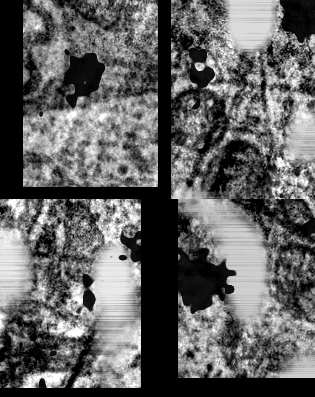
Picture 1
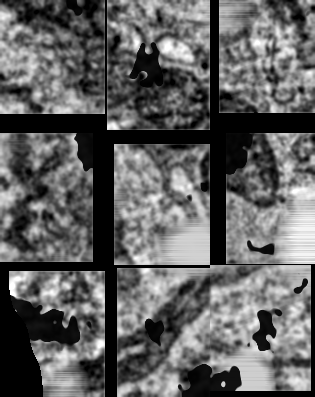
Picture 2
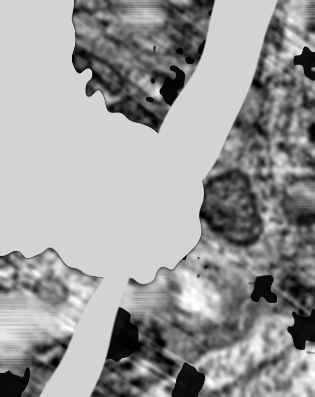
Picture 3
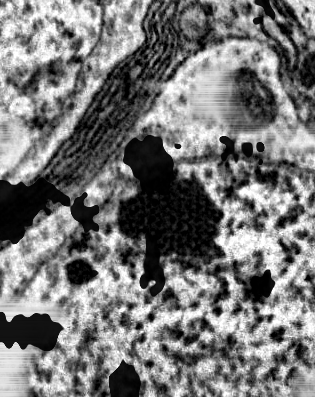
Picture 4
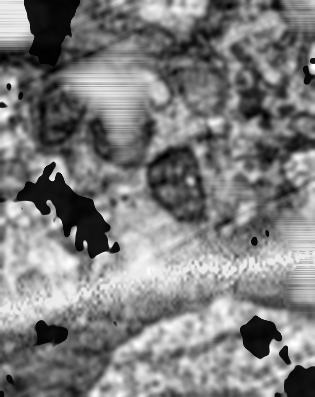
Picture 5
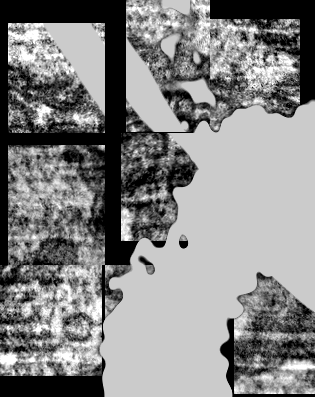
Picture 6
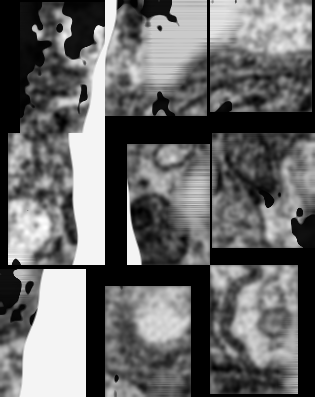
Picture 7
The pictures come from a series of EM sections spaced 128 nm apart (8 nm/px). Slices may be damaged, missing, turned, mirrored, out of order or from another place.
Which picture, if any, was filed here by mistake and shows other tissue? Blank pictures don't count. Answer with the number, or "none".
4

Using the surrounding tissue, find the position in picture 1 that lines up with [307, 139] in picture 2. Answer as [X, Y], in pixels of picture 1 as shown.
[307, 183]

